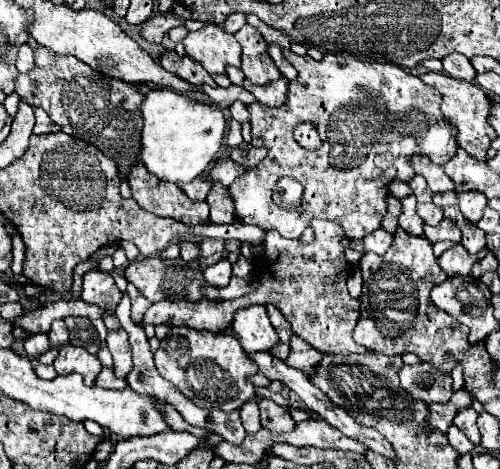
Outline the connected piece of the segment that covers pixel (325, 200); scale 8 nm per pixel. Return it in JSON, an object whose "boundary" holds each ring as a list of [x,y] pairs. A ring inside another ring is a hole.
{"boundary":[[[289,49],[283,51],[283,57],[297,69],[299,75],[289,83],[287,105],[270,108],[255,102],[248,106],[252,137],[257,145],[264,145],[268,149],[268,154],[253,171],[243,173],[229,185],[229,197],[235,203],[235,217],[241,223],[261,227],[263,231],[275,229],[287,239],[299,239],[303,229],[309,225],[309,217],[323,217],[343,223],[345,237],[349,237],[349,241],[361,241],[365,235],[381,227],[381,221],[387,213],[387,183],[393,179],[409,181],[409,177],[415,175],[409,165],[415,153],[427,155],[437,165],[447,163],[455,155],[455,129],[439,111],[441,95],[437,89],[425,85],[419,77],[393,63],[345,59],[331,53],[327,53],[321,61],[315,61],[311,57],[299,57]],[[298,119],[315,125],[323,141],[319,149],[309,151],[298,145],[293,134]],[[283,175],[291,175],[303,183],[305,211],[283,211],[281,207],[275,207],[271,199],[271,185],[275,185],[275,181],[279,181]]]}

